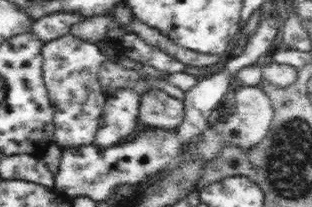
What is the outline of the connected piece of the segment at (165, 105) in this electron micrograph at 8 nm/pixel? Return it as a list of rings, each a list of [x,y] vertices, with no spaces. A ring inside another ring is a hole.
[[[148,88],[138,95],[136,124],[173,127],[181,117],[181,100],[160,89]]]

